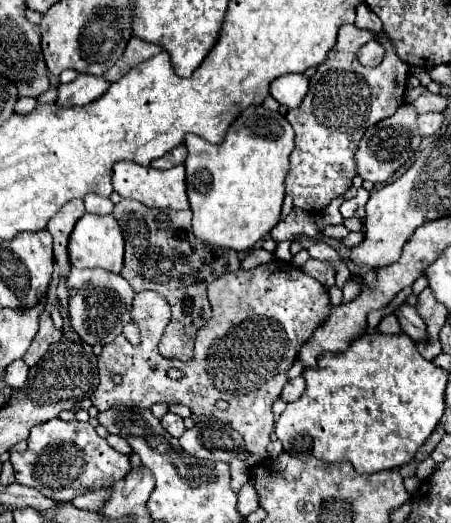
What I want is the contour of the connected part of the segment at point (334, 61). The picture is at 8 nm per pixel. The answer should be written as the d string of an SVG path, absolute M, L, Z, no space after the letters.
M342 25L338 43L310 79L310 91L302 105L298 109L278 109L296 133L296 147L290 155L290 173L286 177L286 195L294 199L294 207L312 215L322 213L332 199L342 197L352 187L352 179L356 177L354 151L364 131L390 117L404 103L402 93L406 91L408 65L398 59L386 35L380 37L386 43L386 57L380 65L364 67L358 61L358 49L372 37L374 33L362 31L356 25Z

